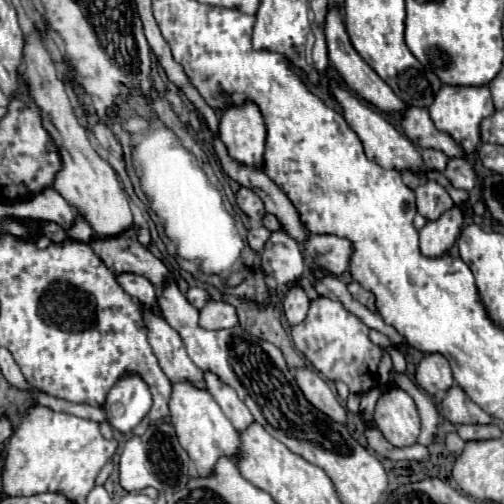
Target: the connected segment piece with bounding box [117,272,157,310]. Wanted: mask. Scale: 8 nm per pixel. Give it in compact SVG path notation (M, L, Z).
M123 272L117 276L117 282L125 288L125 292L131 296L131 298L137 298L139 302L143 302L143 306L155 306L157 310L157 292L155 292L155 286L139 276L139 274L131 274L131 272Z

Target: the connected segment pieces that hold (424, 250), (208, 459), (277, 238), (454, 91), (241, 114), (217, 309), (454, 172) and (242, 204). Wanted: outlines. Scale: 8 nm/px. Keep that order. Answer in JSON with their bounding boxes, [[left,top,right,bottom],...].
[[419,206,463,258],[169,382,239,474],[263,232,305,284],[429,86,495,156],[219,102,265,166],[199,300,237,330],[443,158,477,190],[237,188,265,222]]

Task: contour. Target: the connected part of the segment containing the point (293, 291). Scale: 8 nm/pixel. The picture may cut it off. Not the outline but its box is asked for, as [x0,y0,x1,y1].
[283,286,309,326]

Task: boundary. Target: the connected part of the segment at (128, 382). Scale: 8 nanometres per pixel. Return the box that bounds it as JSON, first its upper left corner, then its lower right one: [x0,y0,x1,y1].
[103,374,153,434]

